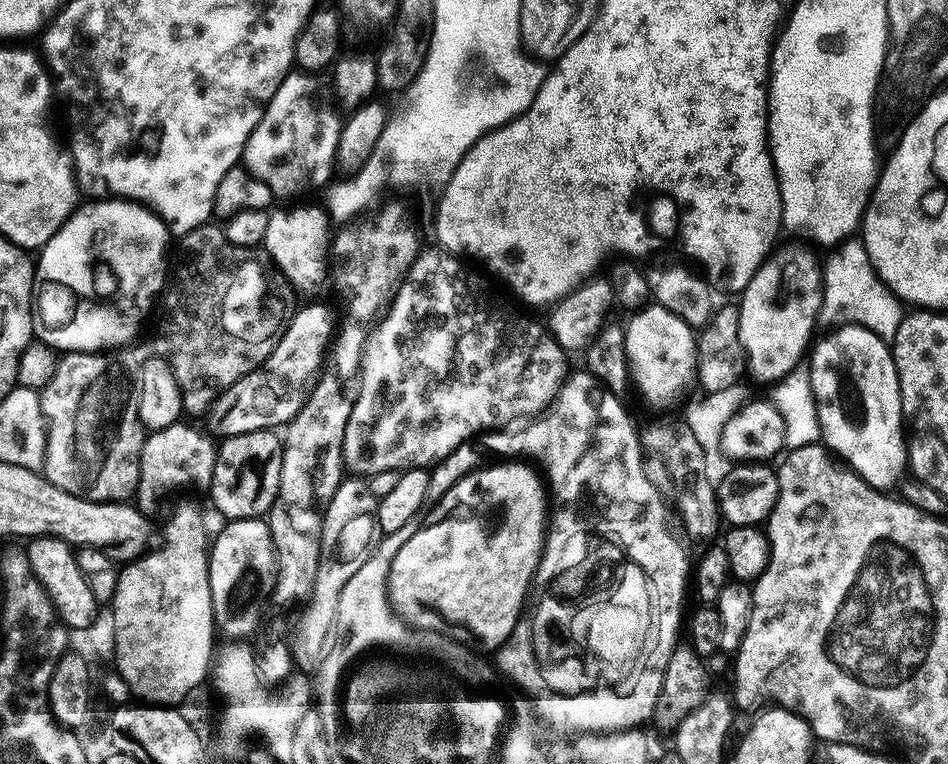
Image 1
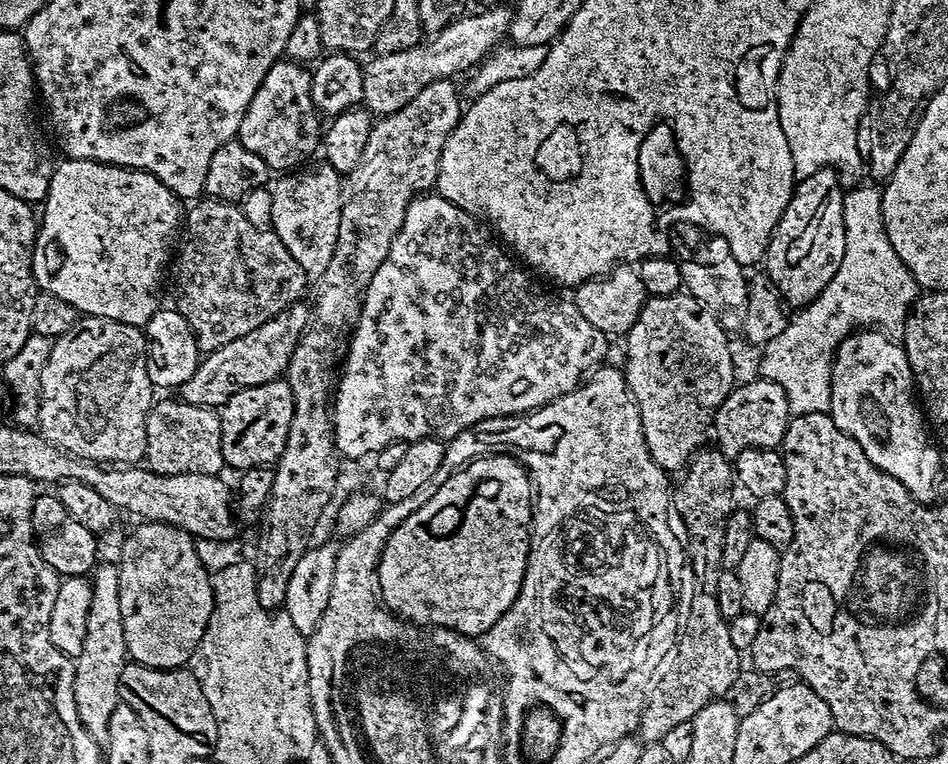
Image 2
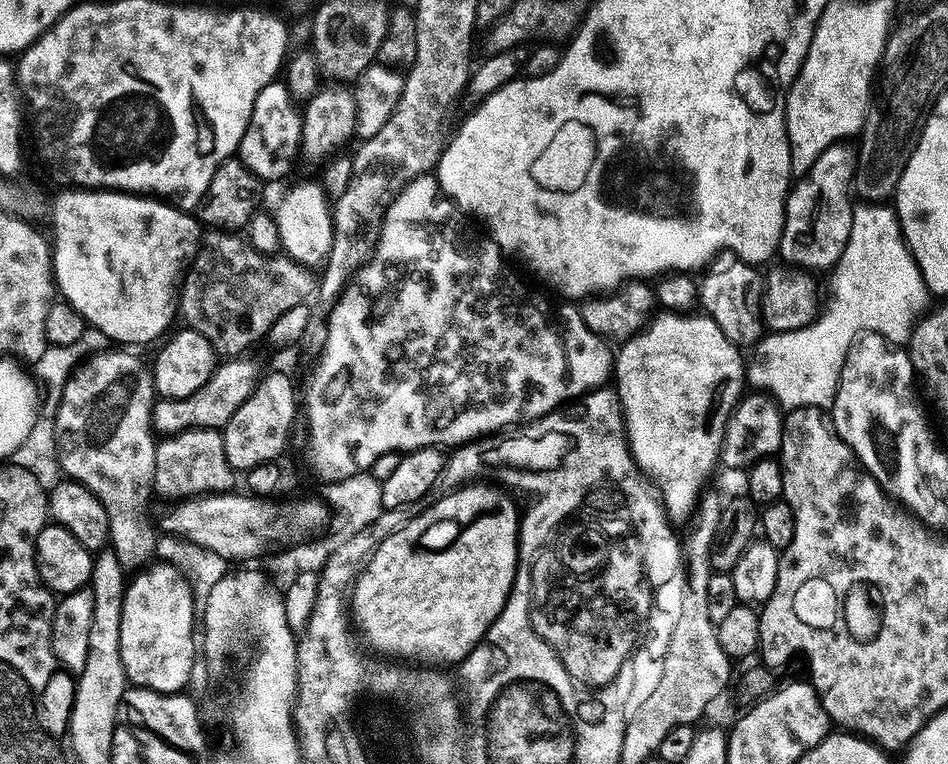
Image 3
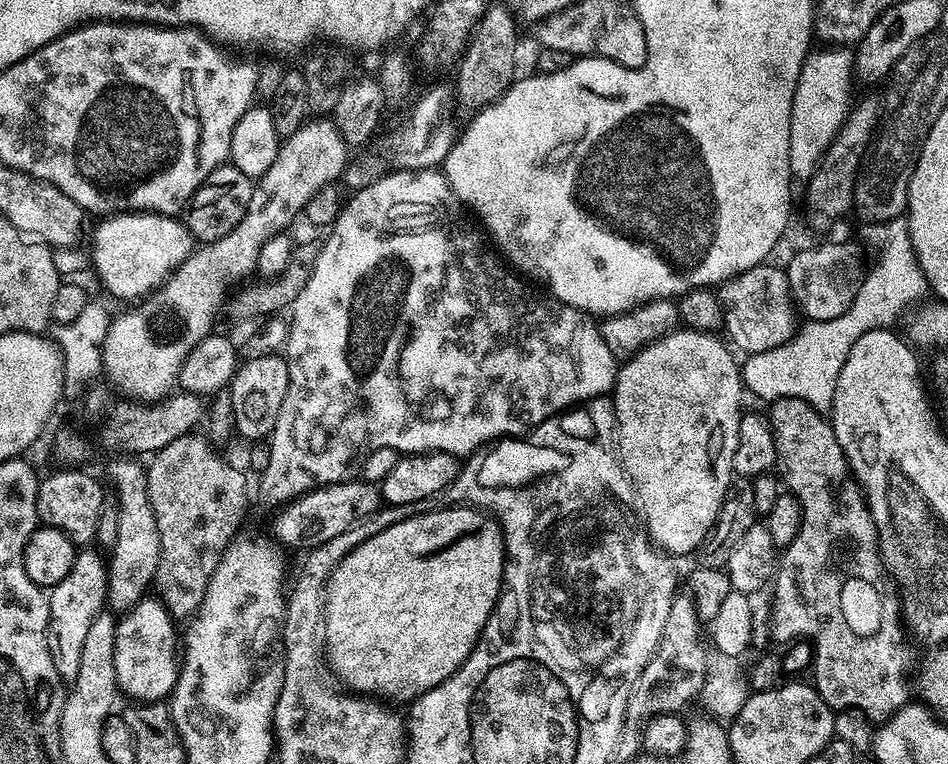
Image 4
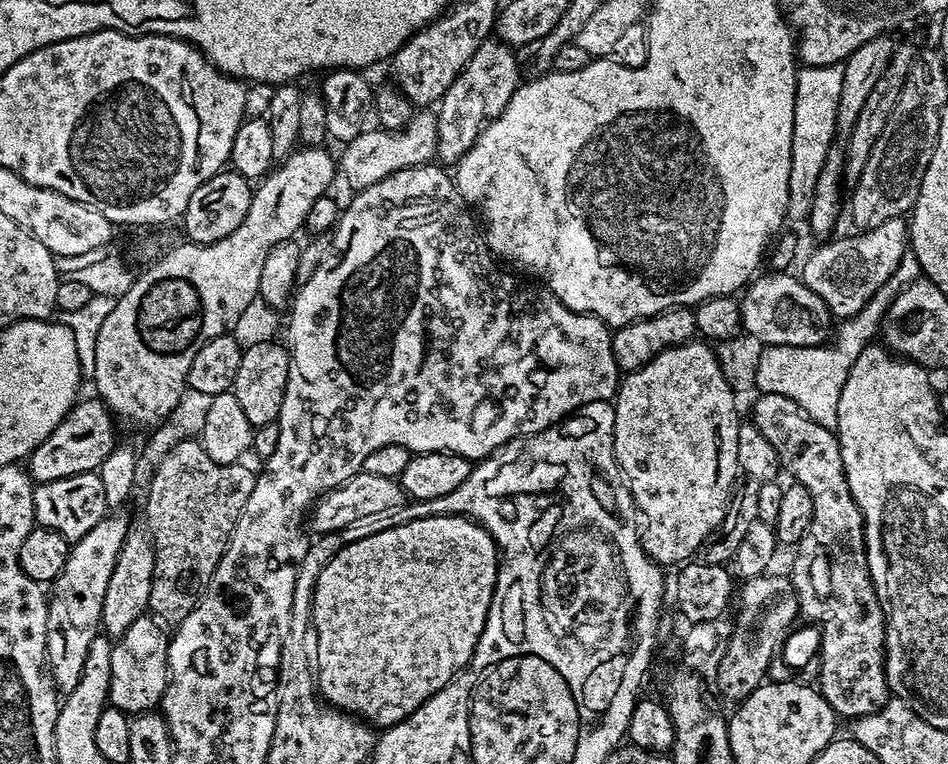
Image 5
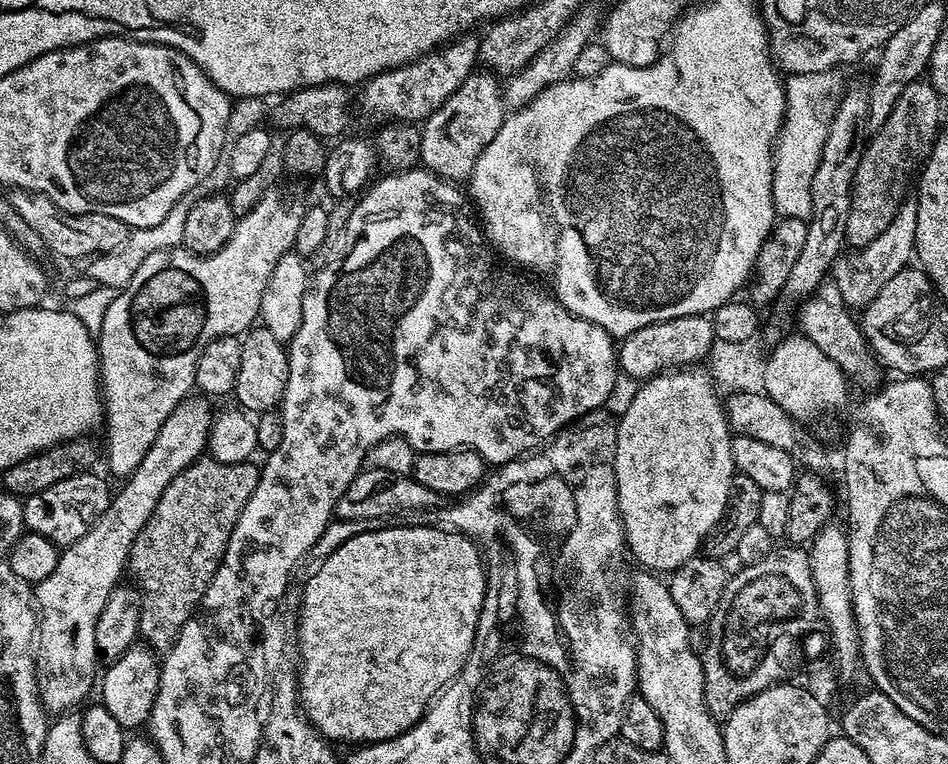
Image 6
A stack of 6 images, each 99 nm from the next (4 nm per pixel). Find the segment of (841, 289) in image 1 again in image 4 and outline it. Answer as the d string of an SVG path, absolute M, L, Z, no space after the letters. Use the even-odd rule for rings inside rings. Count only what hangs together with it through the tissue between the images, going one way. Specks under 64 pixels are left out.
M907 219L887 220L885 224L869 223L867 228L868 240L876 247L876 261L873 262L872 269L869 272L867 269L863 273L860 285L856 288L856 293L848 309L833 320L818 320L805 323L805 328L803 325L799 331L789 336L783 344L774 346L774 350L753 352L745 359L748 361L743 361L743 387L747 391L749 388L758 399L771 402L773 400L781 400L782 398L802 398L820 412L827 413L834 398L838 374L850 354L850 346L854 346L854 342L858 342L858 338L862 338L862 334L866 334L870 330L878 330L879 328L891 329L893 327L892 323L907 308L914 307L924 295L929 295L928 283L922 274L922 266L918 262L912 239L908 233Z

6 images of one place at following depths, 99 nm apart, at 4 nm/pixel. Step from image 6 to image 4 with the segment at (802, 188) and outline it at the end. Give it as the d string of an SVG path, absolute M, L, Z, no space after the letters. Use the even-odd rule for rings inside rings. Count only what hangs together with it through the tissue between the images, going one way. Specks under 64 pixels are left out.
M824 46L821 52L809 51L794 90L790 114L790 170L797 181L807 182L820 166L824 151L838 134L854 103L854 56L844 46Z

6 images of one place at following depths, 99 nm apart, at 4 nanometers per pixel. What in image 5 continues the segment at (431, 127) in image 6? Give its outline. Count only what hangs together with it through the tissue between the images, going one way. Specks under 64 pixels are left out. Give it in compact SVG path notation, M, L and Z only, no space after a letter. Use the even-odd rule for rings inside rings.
M498 39L481 40L478 50L474 50L474 58L466 62L462 74L458 74L450 90L446 90L439 100L435 109L438 126L436 156L441 165L452 166L460 161L476 145L476 139L484 133L484 129L499 118L502 110L506 110L510 98L522 83L516 56L513 49Z

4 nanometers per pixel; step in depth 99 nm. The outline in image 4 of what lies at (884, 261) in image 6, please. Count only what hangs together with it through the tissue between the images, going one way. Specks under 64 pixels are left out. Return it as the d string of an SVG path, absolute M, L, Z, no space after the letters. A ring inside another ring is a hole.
M820 244L817 248L804 248L786 264L788 291L795 307L808 315L809 321L833 320L850 306L856 288L862 279L860 260L844 244Z

